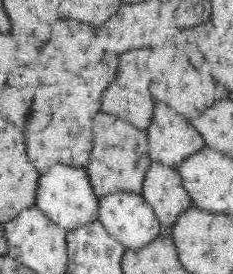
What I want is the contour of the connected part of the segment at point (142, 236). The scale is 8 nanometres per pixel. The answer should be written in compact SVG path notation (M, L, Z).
M117 190L99 198L97 217L108 233L128 250L140 250L160 233L156 214L144 196L124 190Z

